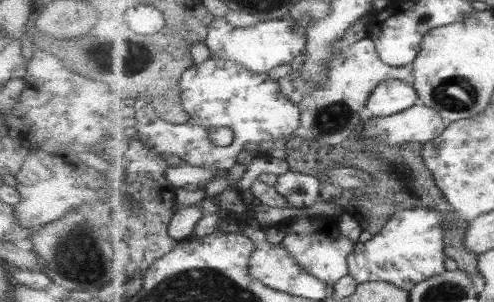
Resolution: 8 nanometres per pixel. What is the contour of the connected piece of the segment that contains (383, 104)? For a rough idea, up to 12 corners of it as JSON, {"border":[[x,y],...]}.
{"border":[[386,79],[370,95],[365,113],[388,117],[414,107],[412,84]]}

